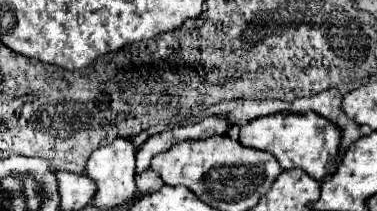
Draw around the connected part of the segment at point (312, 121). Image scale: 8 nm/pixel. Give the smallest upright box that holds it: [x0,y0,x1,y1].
[240,111,342,181]

